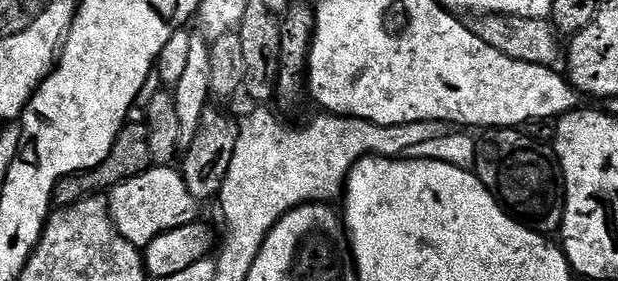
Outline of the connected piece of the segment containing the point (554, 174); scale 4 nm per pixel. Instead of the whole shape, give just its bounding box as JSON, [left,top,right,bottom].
[475,129,565,237]

